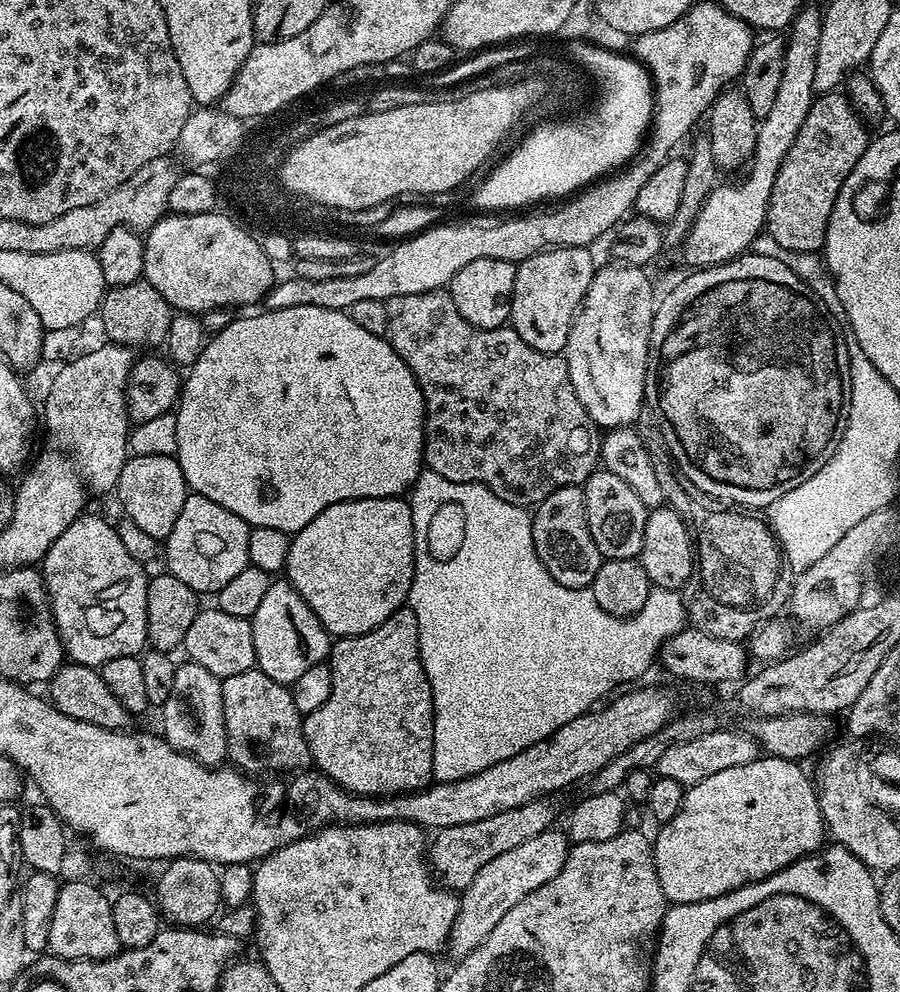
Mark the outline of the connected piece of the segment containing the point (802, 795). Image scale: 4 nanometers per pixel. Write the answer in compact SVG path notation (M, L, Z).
M764 754L754 762L746 762L746 766L730 766L730 770L722 770L718 774L710 774L710 778L702 778L702 782L691 785L684 793L682 806L678 810L678 814L674 814L674 818L670 818L670 822L659 825L658 831L660 833L654 836L652 853L658 870L658 882L662 886L662 894L665 901L672 904L697 904L710 898L724 897L727 892L735 892L747 884L756 884L758 881L772 876L778 870L790 866L794 861L803 858L803 856L811 856L812 853L819 852L826 840L825 822L822 813L820 813L819 798L816 795L813 781L810 779L809 773L807 776L800 768L803 767L795 760Z

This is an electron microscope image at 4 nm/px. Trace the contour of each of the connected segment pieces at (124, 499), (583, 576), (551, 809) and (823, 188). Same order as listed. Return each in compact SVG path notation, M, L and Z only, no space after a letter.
M162 454L129 455L114 489L114 496L120 499L124 507L123 515L159 542L168 537L170 530L174 530L174 522L182 511L182 502L186 502L189 494L182 466L176 461L175 455Z
M566 486L554 490L550 498L535 505L531 518L534 550L538 550L538 558L542 566L546 566L548 573L562 586L588 588L594 574L598 574L598 566L602 563L602 557L598 546L594 546L594 538L590 538L583 487Z
M548 798L531 800L526 806L518 806L514 810L506 810L502 814L494 814L494 818L482 818L482 822L466 822L462 826L441 828L431 837L430 847L426 855L429 865L437 873L444 875L443 887L449 890L463 890L474 882L474 874L486 866L486 862L498 858L498 854L506 854L506 850L514 850L514 846L522 846L522 842L530 842L530 838L538 838L538 834L549 831L556 820L556 808Z
M843 91L826 92L813 99L806 114L806 122L802 122L798 138L794 138L794 146L790 146L774 178L774 190L768 203L767 235L772 236L778 242L778 246L782 246L787 252L820 252L823 249L838 190L842 190L842 182L846 182L850 170L854 170L858 158L862 158L870 143L868 128L863 123L867 124L860 113L852 107Z

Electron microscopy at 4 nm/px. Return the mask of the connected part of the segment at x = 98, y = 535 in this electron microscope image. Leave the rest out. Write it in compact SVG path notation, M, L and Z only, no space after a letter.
M81 514L50 546L42 561L44 589L48 591L48 605L52 607L52 617L64 643L67 659L73 664L85 664L99 669L110 658L140 656L148 644L146 630L146 594L149 573L144 573L145 565L130 556L122 544L117 529L100 516Z

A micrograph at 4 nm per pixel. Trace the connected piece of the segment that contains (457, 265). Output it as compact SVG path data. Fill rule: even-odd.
M718 2L712 4L693 3L688 13L678 22L670 22L670 26L662 26L662 30L654 30L650 34L642 34L631 41L631 51L637 60L648 70L652 77L652 87L655 93L655 104L652 110L651 127L647 131L643 147L625 167L604 176L582 188L575 195L569 196L555 206L548 206L545 212L528 210L523 214L474 214L465 220L456 220L453 224L437 223L435 226L425 228L424 231L401 239L383 257L376 259L374 266L366 274L354 274L350 277L324 278L322 280L307 280L299 274L293 275L293 280L281 279L272 285L268 291L266 304L268 308L286 310L286 306L322 306L326 310L347 310L354 306L354 302L362 302L366 298L383 300L385 302L423 292L438 292L447 289L448 283L467 266L474 262L474 258L502 258L519 262L530 258L535 252L543 252L546 248L588 248L595 240L600 240L604 235L611 233L635 209L638 190L650 182L654 170L662 166L664 161L673 155L672 147L695 126L701 123L702 117L711 109L713 102L718 99L721 92L729 87L731 80L741 79L746 62L750 58L754 47L753 29L746 22L742 22L734 14L727 12Z

